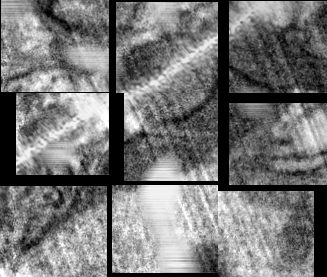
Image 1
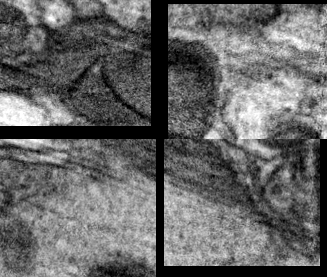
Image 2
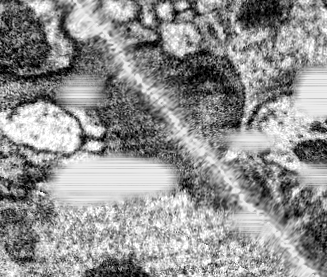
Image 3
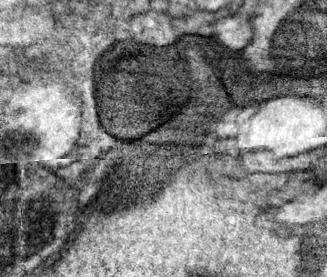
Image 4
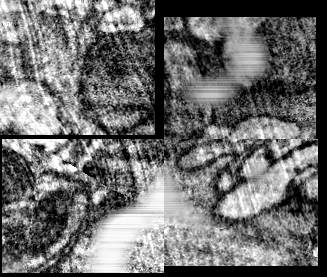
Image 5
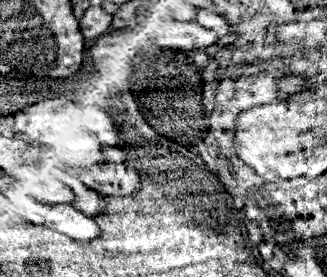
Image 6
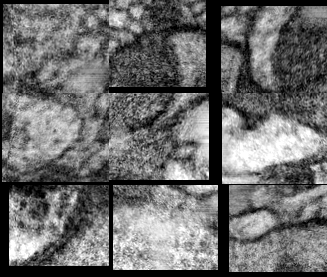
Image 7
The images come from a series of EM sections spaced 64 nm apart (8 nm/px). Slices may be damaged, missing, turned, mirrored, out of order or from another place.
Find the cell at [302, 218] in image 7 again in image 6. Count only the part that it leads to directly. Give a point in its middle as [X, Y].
[67, 221]

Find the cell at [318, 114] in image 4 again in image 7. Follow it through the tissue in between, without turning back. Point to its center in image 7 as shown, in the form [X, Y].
[285, 142]

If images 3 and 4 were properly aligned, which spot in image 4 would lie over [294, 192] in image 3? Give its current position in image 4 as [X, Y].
[72, 182]

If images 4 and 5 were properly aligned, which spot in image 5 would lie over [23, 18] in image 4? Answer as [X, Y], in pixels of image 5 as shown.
[17, 14]

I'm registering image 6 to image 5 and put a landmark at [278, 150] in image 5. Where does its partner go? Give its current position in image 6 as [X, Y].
[26, 167]

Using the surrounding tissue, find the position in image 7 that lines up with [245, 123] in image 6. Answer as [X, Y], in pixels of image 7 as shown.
[76, 111]

